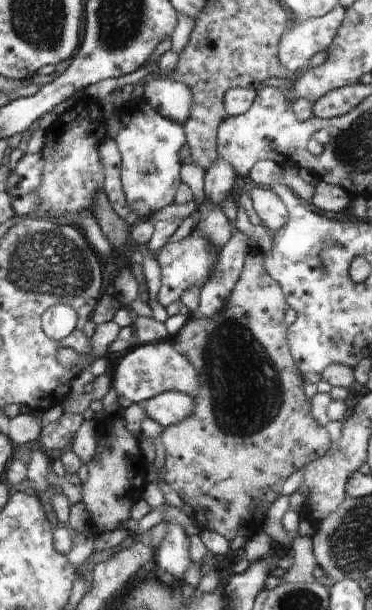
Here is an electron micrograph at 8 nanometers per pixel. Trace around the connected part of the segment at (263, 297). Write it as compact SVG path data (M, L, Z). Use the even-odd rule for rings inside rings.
M252 249L245 256L241 275L235 286L231 288L231 294L227 298L227 304L223 312L215 314L213 318L202 318L198 315L191 316L179 332L172 338L175 348L182 356L189 360L189 364L195 368L199 376L199 394L195 396L195 410L189 418L177 422L172 426L163 428L161 442L165 447L165 482L179 495L185 504L189 504L193 509L193 518L199 525L202 532L213 531L219 533L231 543L237 536L245 535L246 538L256 531L261 530L261 524L265 520L265 515L271 504L282 496L282 486L293 473L299 471L305 464L310 464L313 460L321 458L330 450L331 436L325 427L321 427L311 414L311 404L305 394L306 380L297 369L289 346L287 346L287 328L284 316L288 304L280 285L267 274L264 268L264 257L259 249Z

